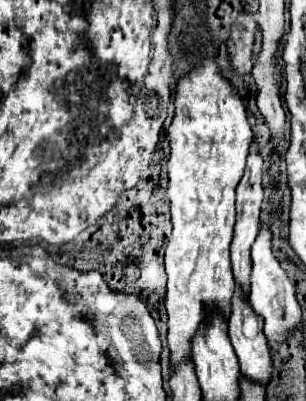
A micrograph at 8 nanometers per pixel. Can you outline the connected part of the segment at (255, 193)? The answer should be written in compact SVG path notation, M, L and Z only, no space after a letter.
M251 144L251 154L247 158L245 174L237 186L237 224L235 224L235 236L231 242L231 264L233 264L235 286L239 286L243 290L245 298L249 296L249 284L251 284L251 280L249 280L249 276L251 276L251 246L259 232L259 216L261 216L261 204L263 204L261 178L263 178L263 158L259 156L257 146Z

